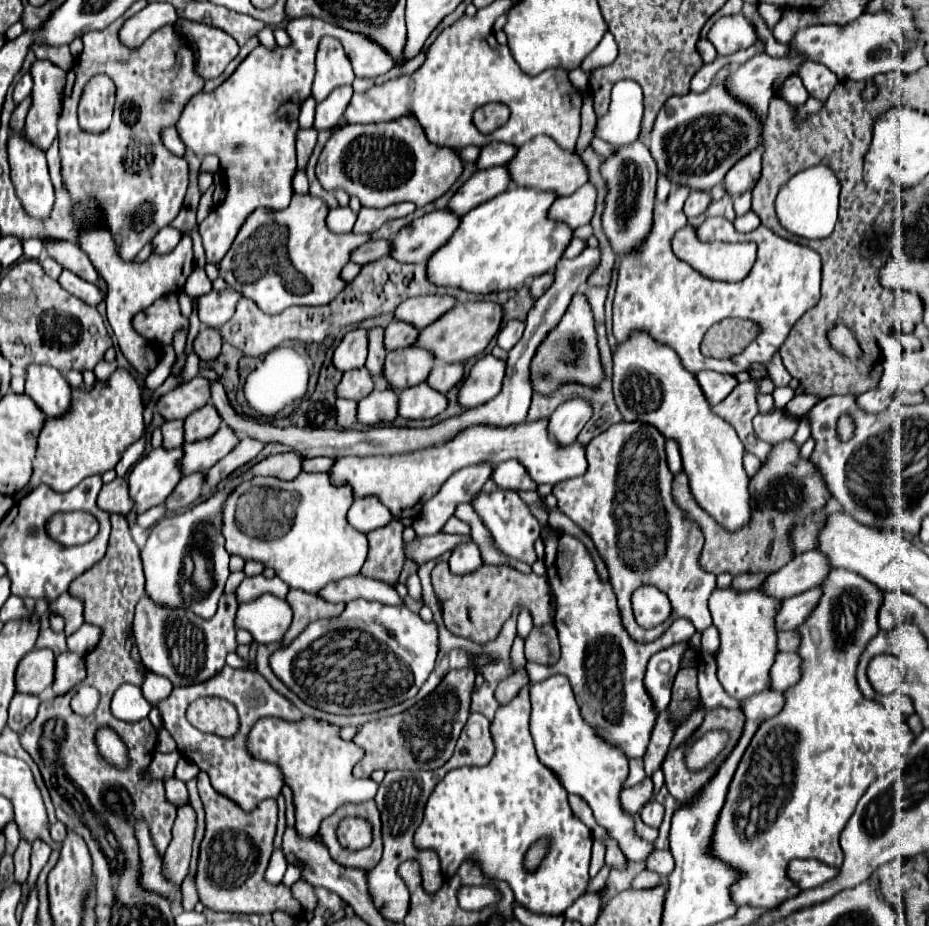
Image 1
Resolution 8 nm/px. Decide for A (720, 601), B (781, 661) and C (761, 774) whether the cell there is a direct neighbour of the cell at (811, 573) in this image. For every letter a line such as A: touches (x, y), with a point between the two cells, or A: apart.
A: touches (768, 595)
B: apart
C: touches (824, 577)

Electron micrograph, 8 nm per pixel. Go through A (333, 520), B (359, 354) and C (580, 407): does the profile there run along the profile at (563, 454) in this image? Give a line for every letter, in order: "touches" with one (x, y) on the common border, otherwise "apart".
A: touches (342, 483)
B: apart
C: touches (553, 440)

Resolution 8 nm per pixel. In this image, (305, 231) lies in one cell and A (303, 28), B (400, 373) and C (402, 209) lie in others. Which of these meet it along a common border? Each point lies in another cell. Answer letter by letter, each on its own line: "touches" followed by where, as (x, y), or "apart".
A: touches (248, 215)
B: apart
C: touches (361, 233)

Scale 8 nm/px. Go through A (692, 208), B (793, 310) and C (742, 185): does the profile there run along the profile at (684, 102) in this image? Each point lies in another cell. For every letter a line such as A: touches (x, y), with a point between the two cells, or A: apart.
A: touches (700, 190)
B: touches (682, 185)
C: touches (739, 159)

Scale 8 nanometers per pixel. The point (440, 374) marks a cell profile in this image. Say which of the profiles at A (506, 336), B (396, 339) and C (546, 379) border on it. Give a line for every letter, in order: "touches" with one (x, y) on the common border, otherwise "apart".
A: apart
B: apart
C: apart

